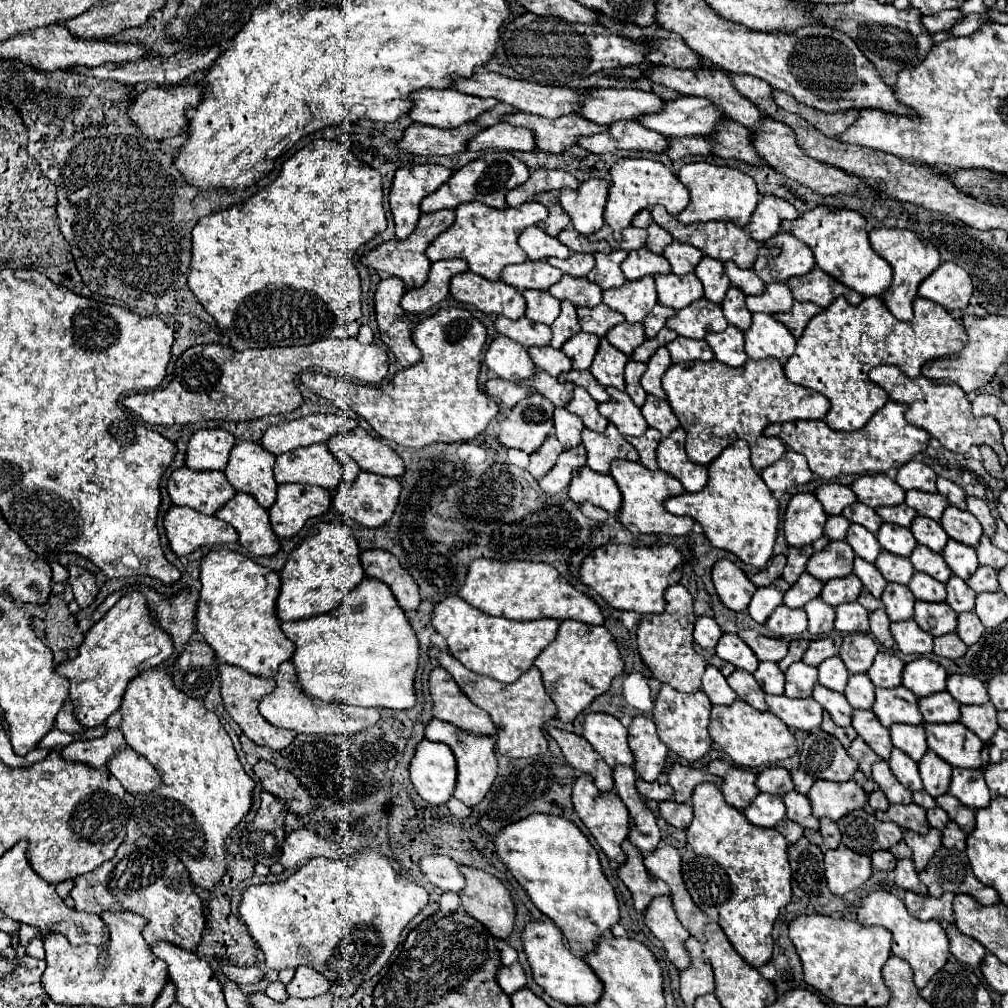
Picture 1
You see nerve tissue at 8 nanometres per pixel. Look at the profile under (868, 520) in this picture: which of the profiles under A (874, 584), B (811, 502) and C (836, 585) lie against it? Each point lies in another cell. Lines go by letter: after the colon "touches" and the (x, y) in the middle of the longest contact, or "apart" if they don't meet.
A: apart
B: apart
C: apart

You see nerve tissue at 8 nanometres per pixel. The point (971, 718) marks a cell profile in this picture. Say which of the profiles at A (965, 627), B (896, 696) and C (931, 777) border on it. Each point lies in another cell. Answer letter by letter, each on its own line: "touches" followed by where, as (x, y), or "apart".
A: apart
B: apart
C: apart

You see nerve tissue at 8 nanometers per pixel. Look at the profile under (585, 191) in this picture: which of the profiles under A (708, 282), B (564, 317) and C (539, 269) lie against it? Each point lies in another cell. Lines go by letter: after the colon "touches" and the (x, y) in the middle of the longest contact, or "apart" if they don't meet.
A: apart
B: apart
C: apart

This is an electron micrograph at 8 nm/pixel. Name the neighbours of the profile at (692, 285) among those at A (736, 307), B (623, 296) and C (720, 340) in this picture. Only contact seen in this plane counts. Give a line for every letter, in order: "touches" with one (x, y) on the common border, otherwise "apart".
A: apart
B: touches (655, 288)
C: apart

